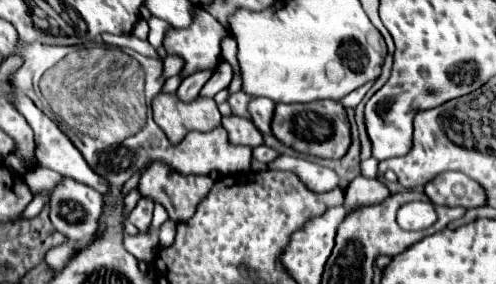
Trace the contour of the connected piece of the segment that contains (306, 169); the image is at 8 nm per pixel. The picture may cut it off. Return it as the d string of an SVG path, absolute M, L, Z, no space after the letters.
M281 156L281 158L277 158L275 164L269 164L269 168L291 170L313 192L327 192L327 190L333 190L339 184L339 178L331 168L325 168L325 166L311 162L307 158Z

